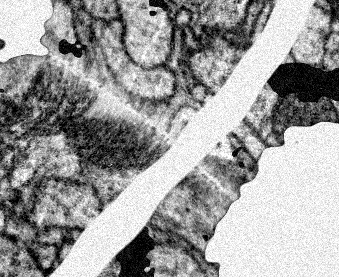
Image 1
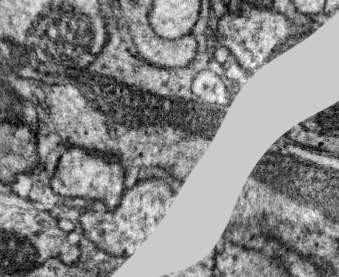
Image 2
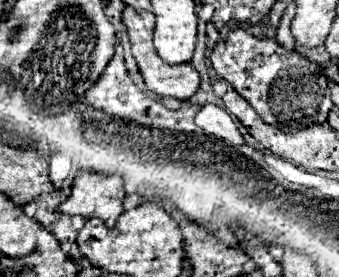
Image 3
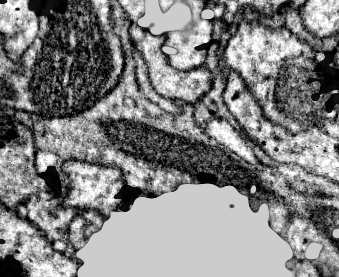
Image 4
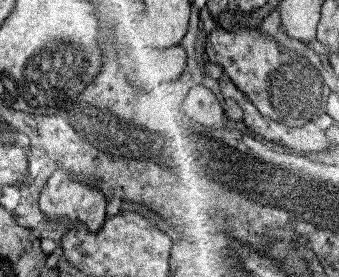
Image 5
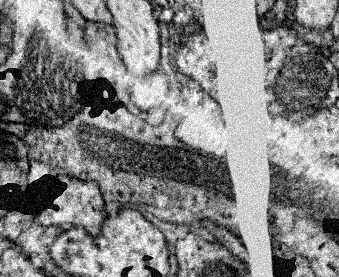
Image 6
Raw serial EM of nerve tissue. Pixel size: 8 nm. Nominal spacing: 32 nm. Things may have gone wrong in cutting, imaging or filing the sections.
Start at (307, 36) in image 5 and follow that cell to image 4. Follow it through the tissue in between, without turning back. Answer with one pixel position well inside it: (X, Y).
(323, 15)

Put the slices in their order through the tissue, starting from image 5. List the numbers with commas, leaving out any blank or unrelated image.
5, 2, 1, 3, 6, 4

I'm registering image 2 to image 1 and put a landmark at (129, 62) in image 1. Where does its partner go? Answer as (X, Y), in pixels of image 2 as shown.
(155, 36)

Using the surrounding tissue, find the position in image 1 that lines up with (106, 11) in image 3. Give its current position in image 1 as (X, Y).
(79, 30)

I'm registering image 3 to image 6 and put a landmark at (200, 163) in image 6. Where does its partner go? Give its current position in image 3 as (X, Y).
(219, 148)

